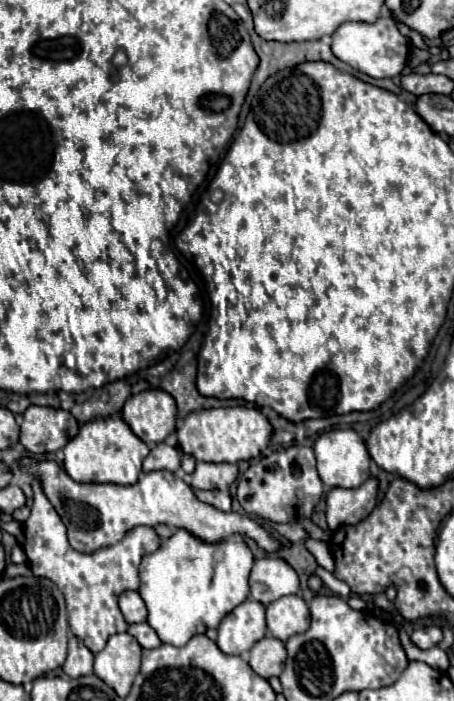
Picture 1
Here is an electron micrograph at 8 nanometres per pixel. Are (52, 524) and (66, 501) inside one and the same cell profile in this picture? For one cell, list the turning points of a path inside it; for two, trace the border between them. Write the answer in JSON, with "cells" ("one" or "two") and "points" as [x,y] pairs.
{"cells":"two","points":[[36,476],[39,476],[42,482],[46,497],[48,497],[50,503],[52,503],[58,515],[66,524],[70,545],[76,551],[81,552]]}

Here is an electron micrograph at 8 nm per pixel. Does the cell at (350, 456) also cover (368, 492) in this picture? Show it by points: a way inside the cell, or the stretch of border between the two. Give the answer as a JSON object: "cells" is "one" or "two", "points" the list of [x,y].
{"cells":"two","points":[[326,490],[338,487],[358,488],[360,487],[360,485],[362,485],[362,483],[365,483],[373,474]]}

